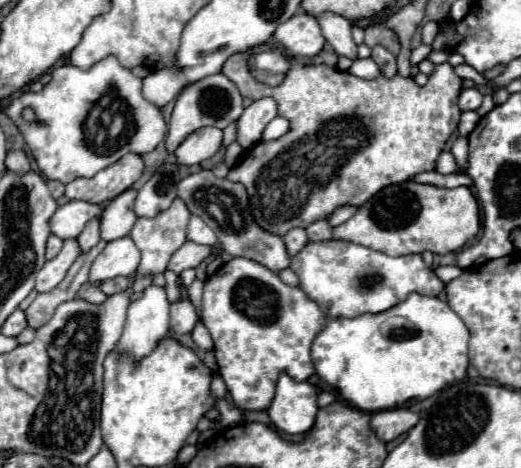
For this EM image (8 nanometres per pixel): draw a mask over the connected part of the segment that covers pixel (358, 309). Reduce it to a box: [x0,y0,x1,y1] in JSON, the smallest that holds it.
[290,240,446,318]

